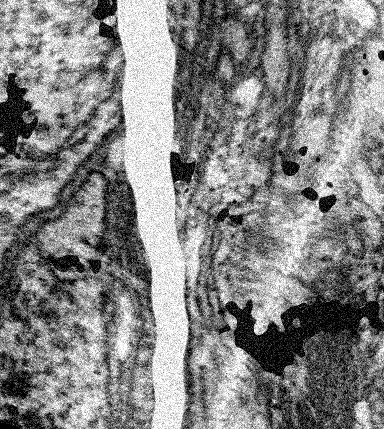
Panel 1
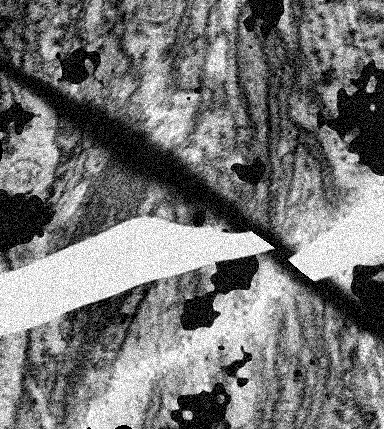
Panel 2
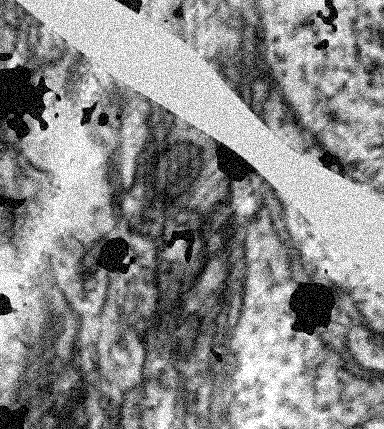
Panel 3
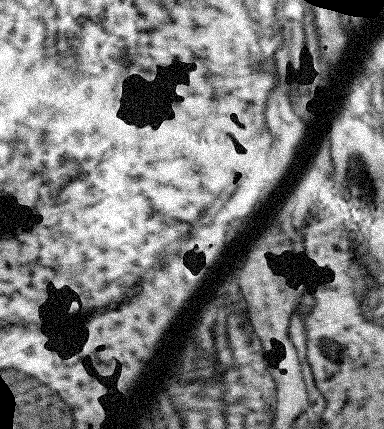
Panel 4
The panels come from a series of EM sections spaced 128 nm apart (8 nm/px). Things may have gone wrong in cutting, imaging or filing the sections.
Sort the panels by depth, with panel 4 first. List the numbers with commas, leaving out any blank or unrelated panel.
4, 3, 1, 2

